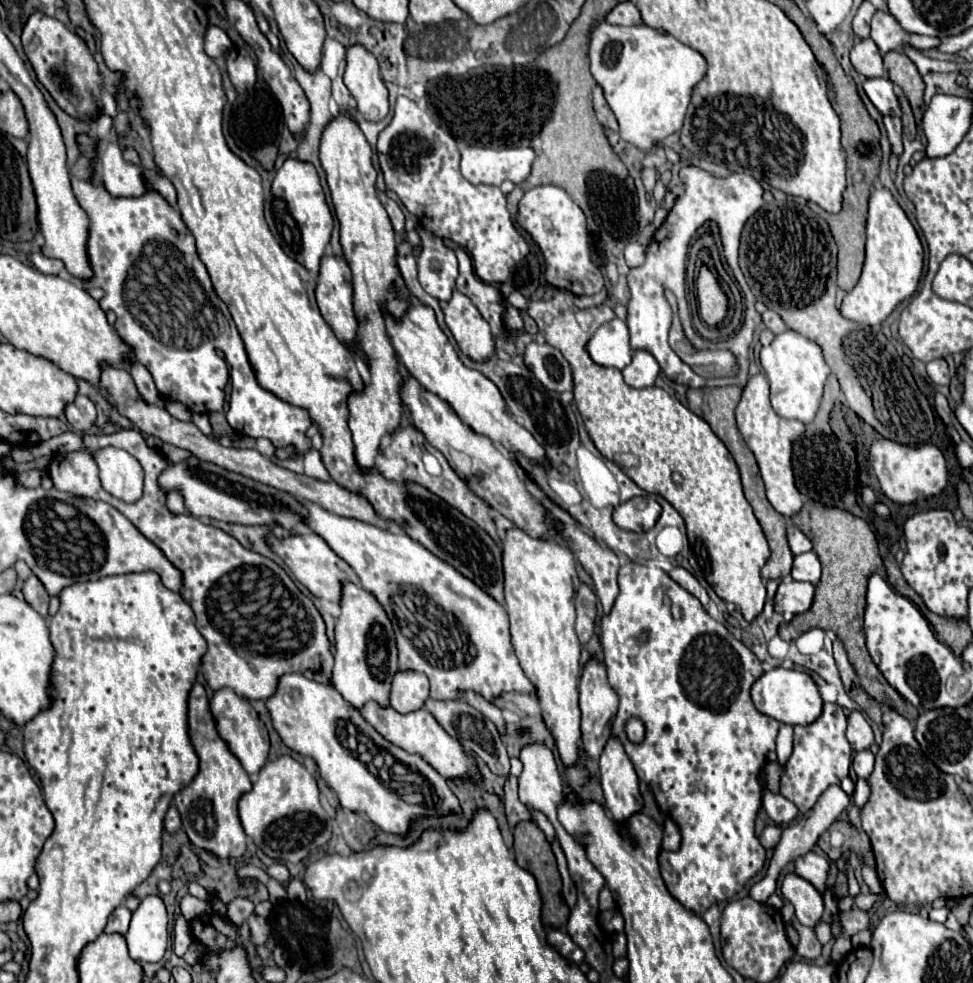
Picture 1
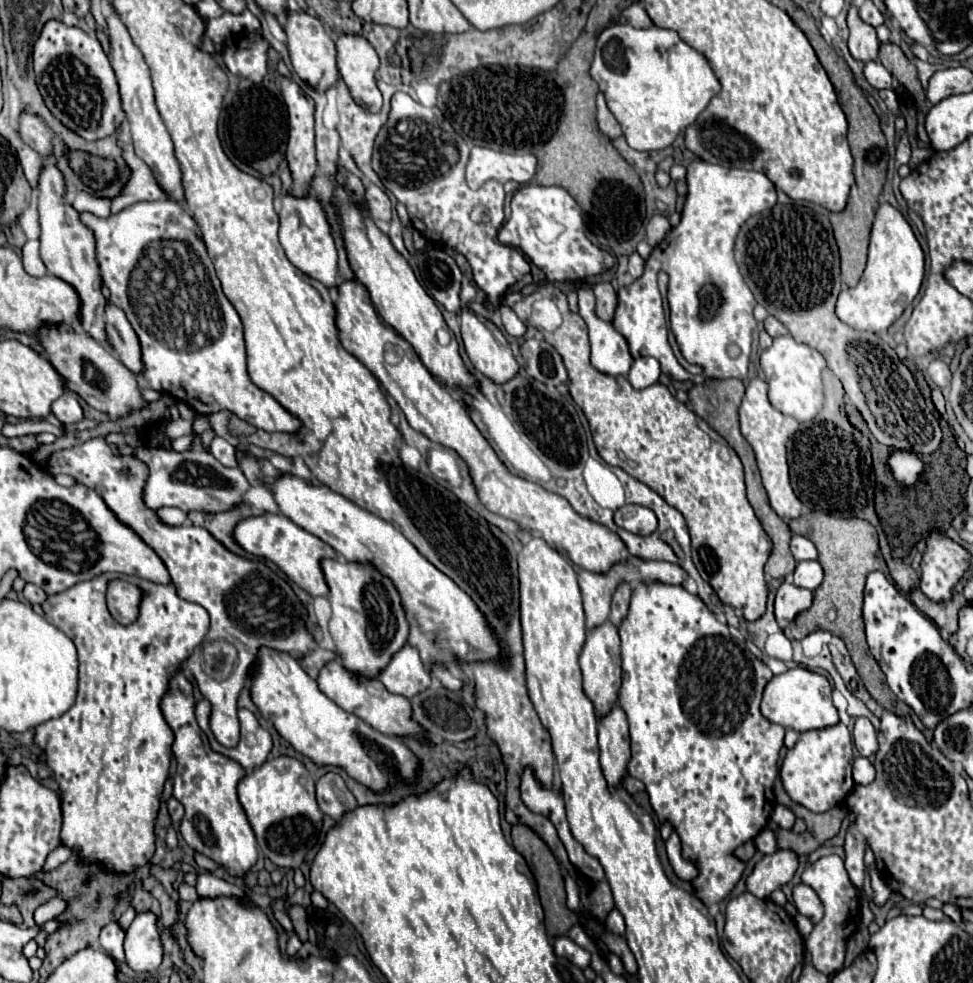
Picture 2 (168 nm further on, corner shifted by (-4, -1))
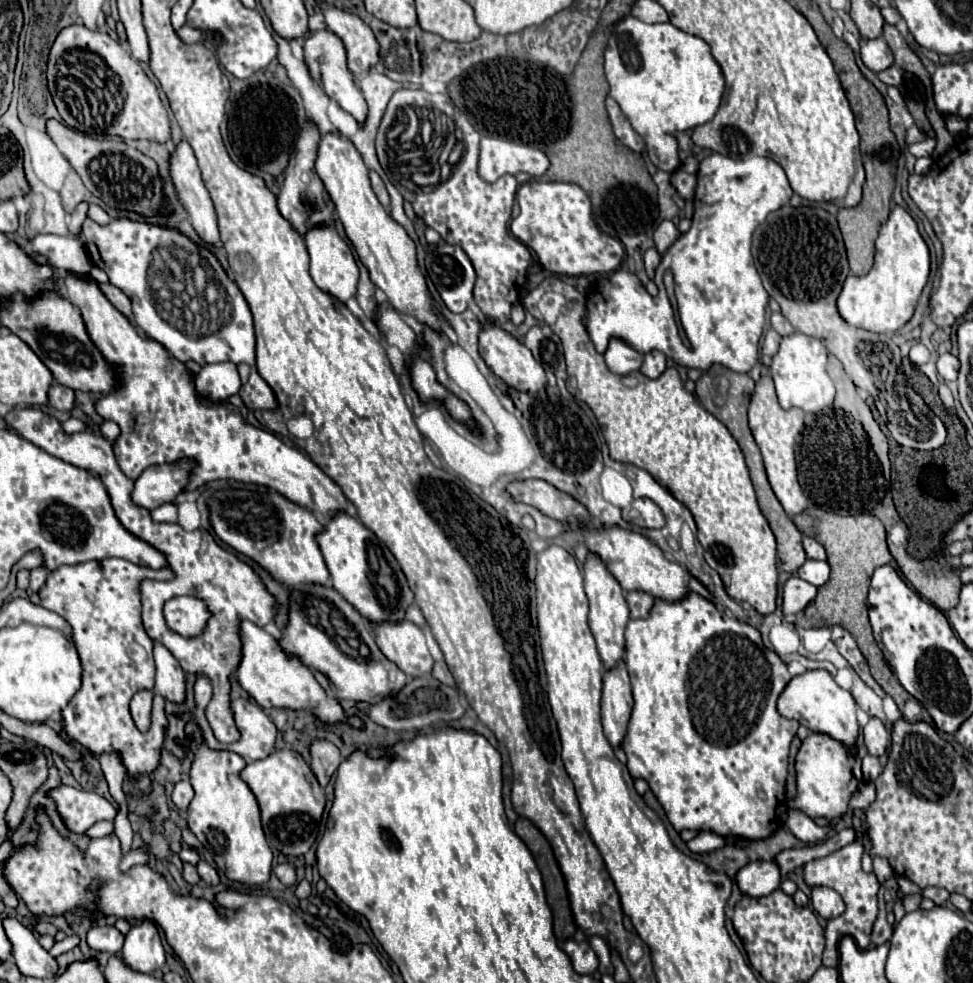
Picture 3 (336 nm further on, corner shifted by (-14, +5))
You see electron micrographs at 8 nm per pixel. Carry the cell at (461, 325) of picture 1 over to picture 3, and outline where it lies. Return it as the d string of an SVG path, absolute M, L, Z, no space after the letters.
M486 320L486 322L482 322L482 332L480 332L478 338L480 338L480 356L482 356L482 360L508 386L512 386L516 390L524 390L524 392L536 392L542 386L546 386L544 368L534 360L532 352L522 342L518 342L510 332L506 332L502 326Z

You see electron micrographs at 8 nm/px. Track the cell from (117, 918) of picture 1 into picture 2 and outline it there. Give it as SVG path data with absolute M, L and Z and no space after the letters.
M110 922L102 928L100 932L100 946L102 950L106 950L112 958L116 958L120 964L124 964L124 930L120 930L120 926L116 922Z

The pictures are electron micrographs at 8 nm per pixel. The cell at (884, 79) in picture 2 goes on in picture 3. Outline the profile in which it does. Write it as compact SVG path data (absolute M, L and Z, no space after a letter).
M882 38L864 40L860 56L862 56L862 62L872 72L884 72L884 70L888 70L894 64L894 56L892 56L888 44Z

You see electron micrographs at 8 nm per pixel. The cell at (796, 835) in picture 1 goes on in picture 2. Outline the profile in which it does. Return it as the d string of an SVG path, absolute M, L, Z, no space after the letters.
M778 850L764 856L746 878L746 890L758 898L768 898L776 888L792 880L796 868L798 856L792 850Z

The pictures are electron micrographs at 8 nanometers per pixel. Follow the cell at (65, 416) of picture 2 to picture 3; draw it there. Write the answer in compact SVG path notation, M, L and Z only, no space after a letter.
M52 384L48 398L50 398L50 406L54 406L60 412L70 412L74 408L74 400L76 400L74 390L70 390L62 384Z

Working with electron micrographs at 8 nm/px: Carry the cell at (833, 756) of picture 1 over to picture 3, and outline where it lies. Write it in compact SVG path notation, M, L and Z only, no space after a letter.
M812 732L800 746L796 754L796 784L798 794L794 800L790 800L792 808L804 810L810 818L822 816L826 820L832 820L836 816L842 816L848 810L848 802L852 794L858 788L860 782L860 760L854 752L854 748L846 748L846 744L834 740L832 736Z

